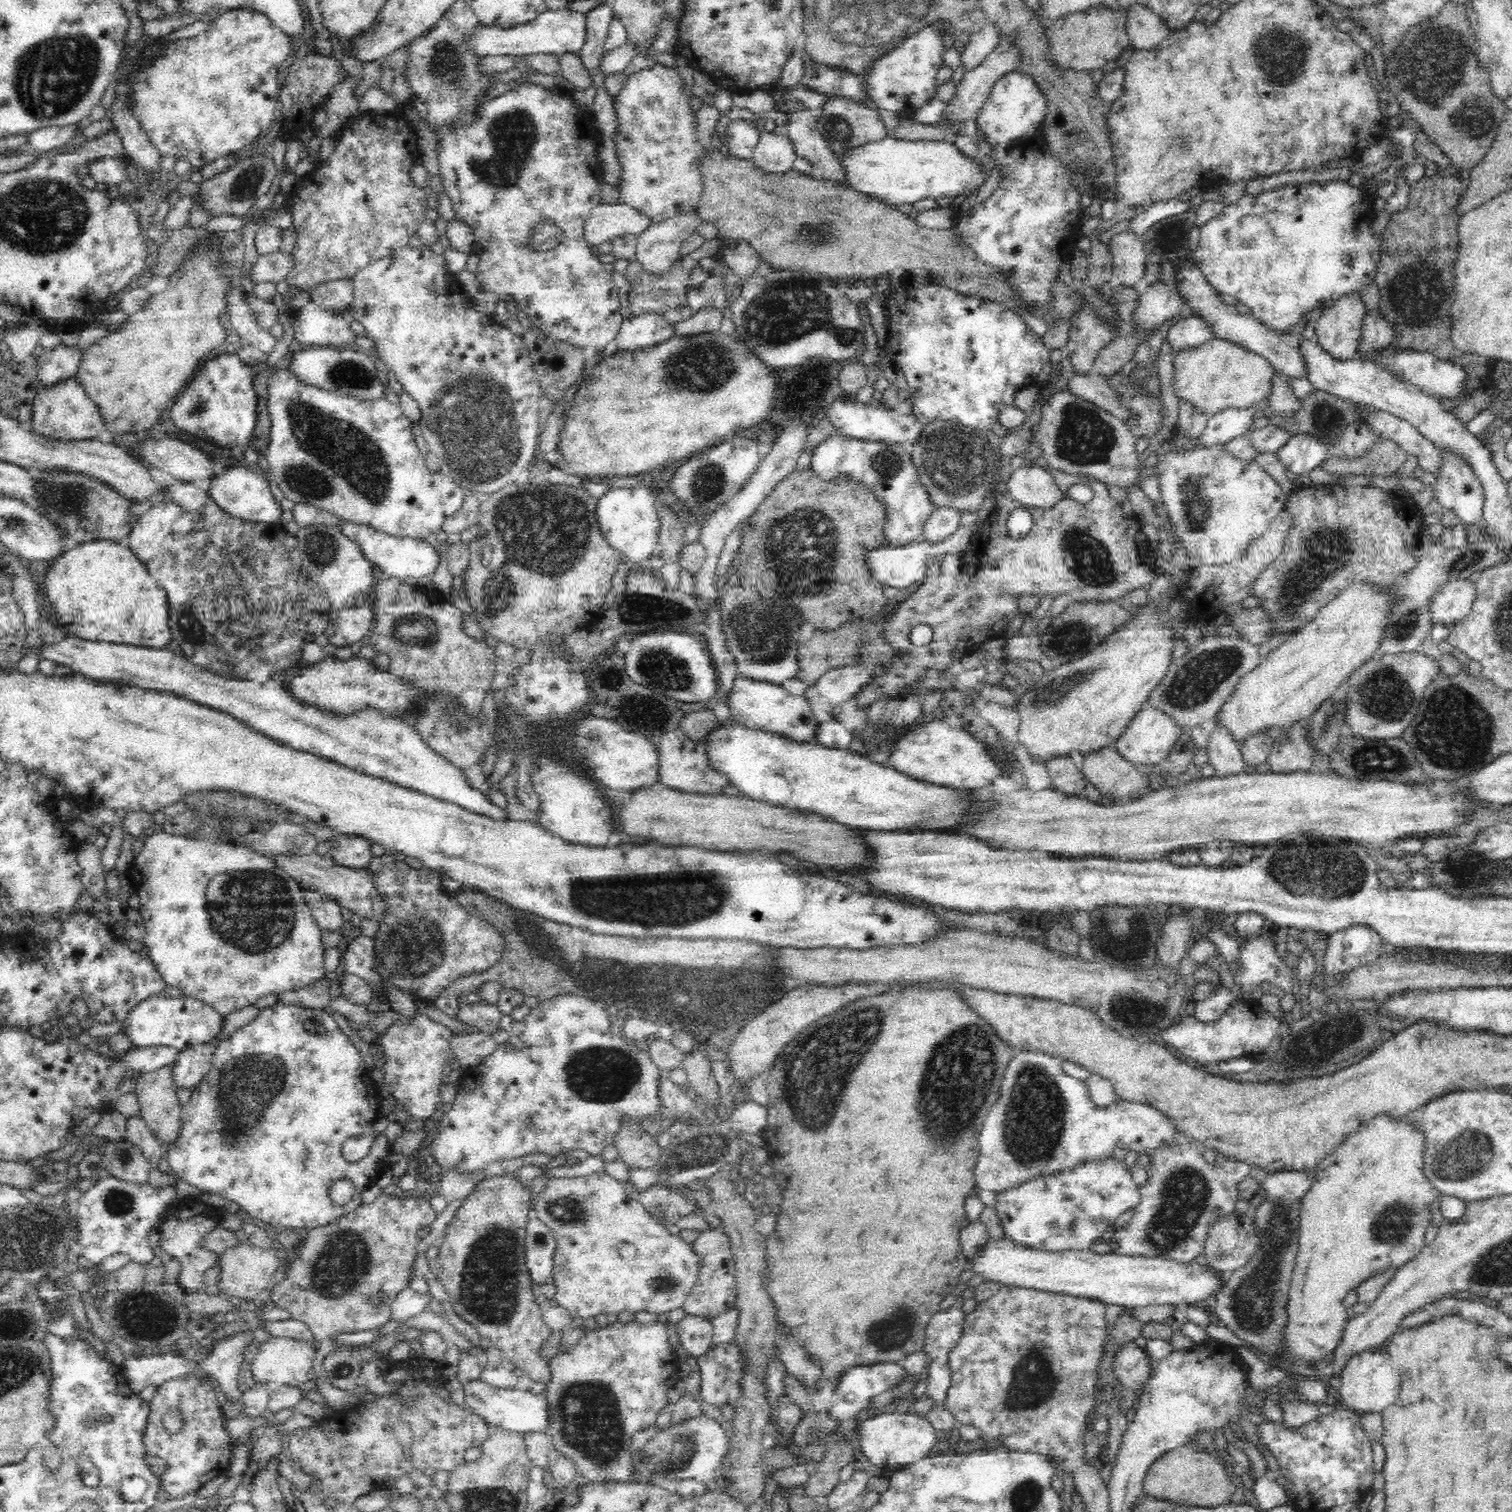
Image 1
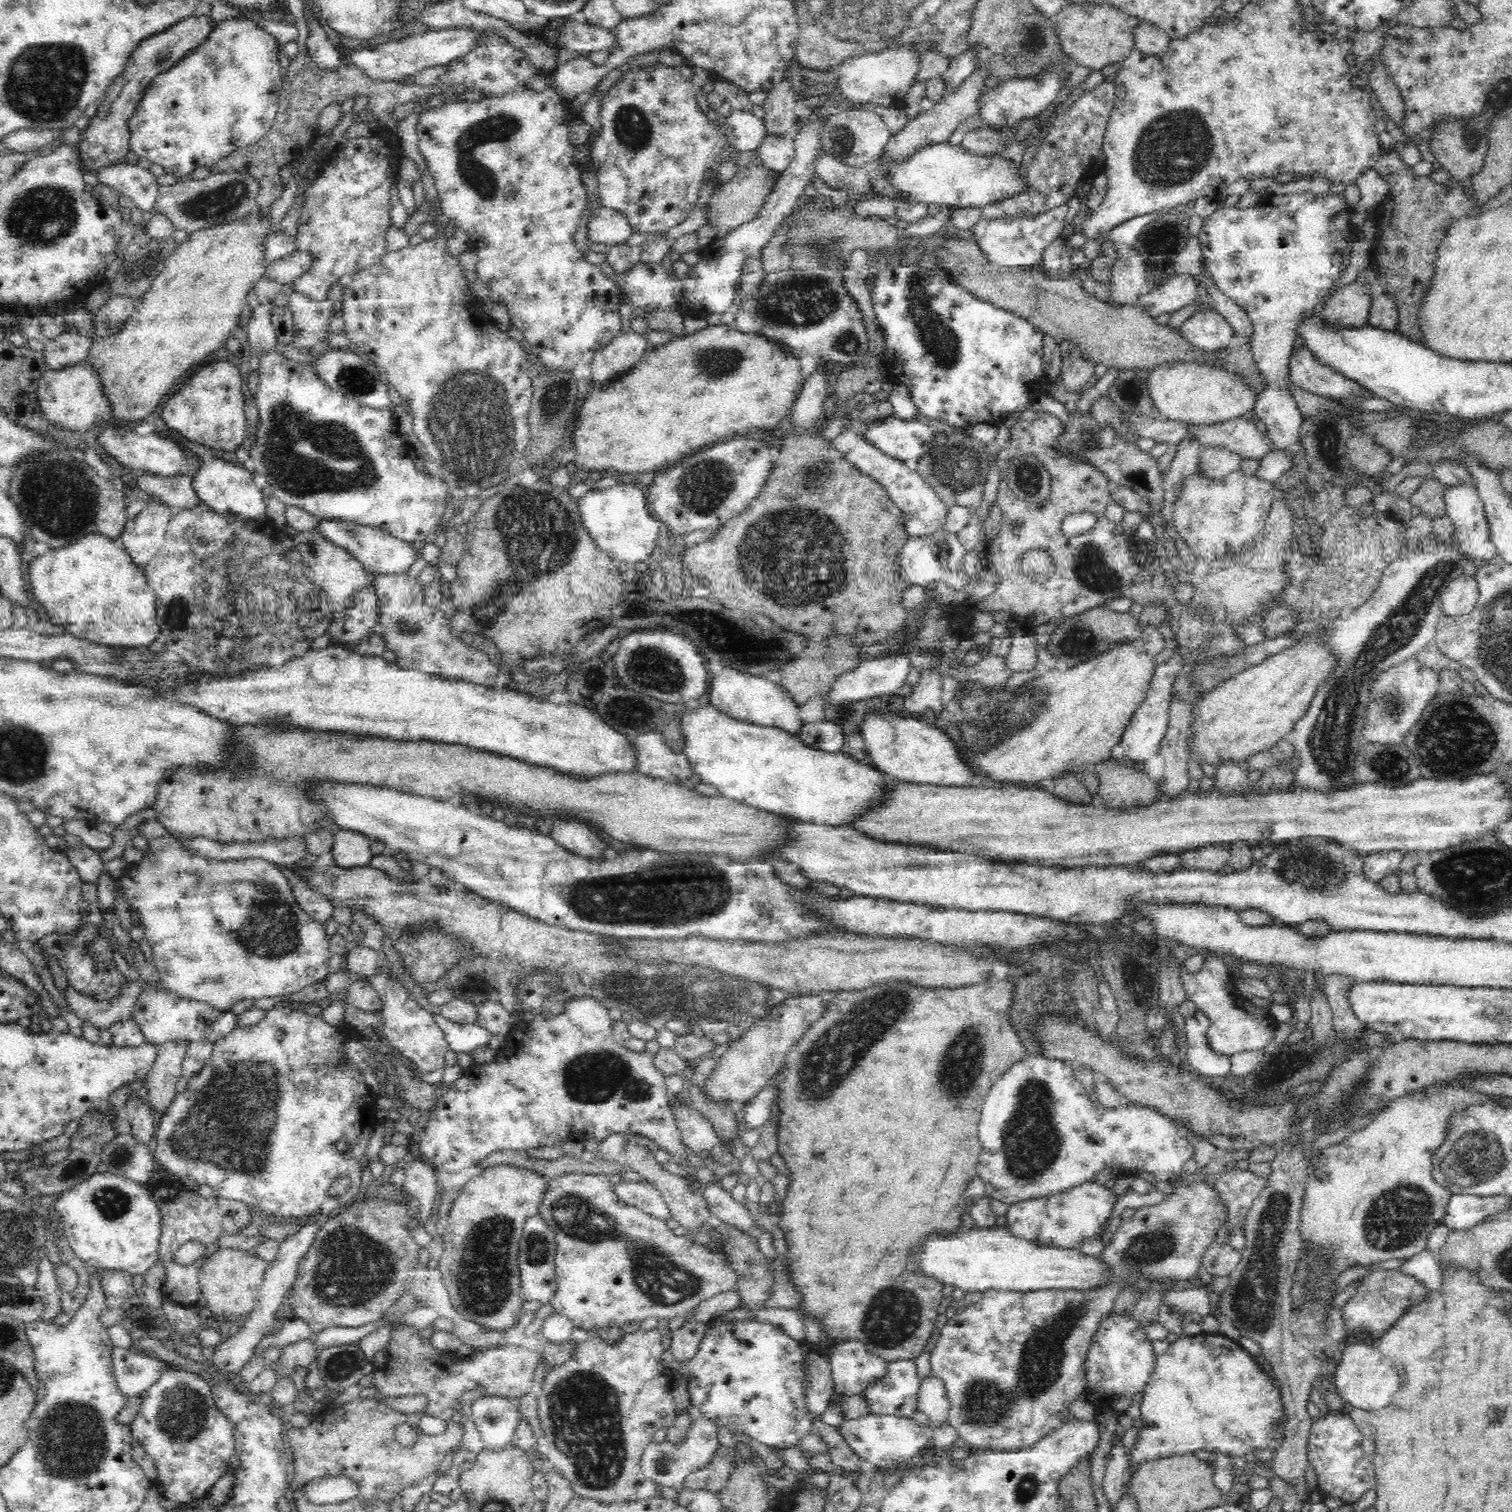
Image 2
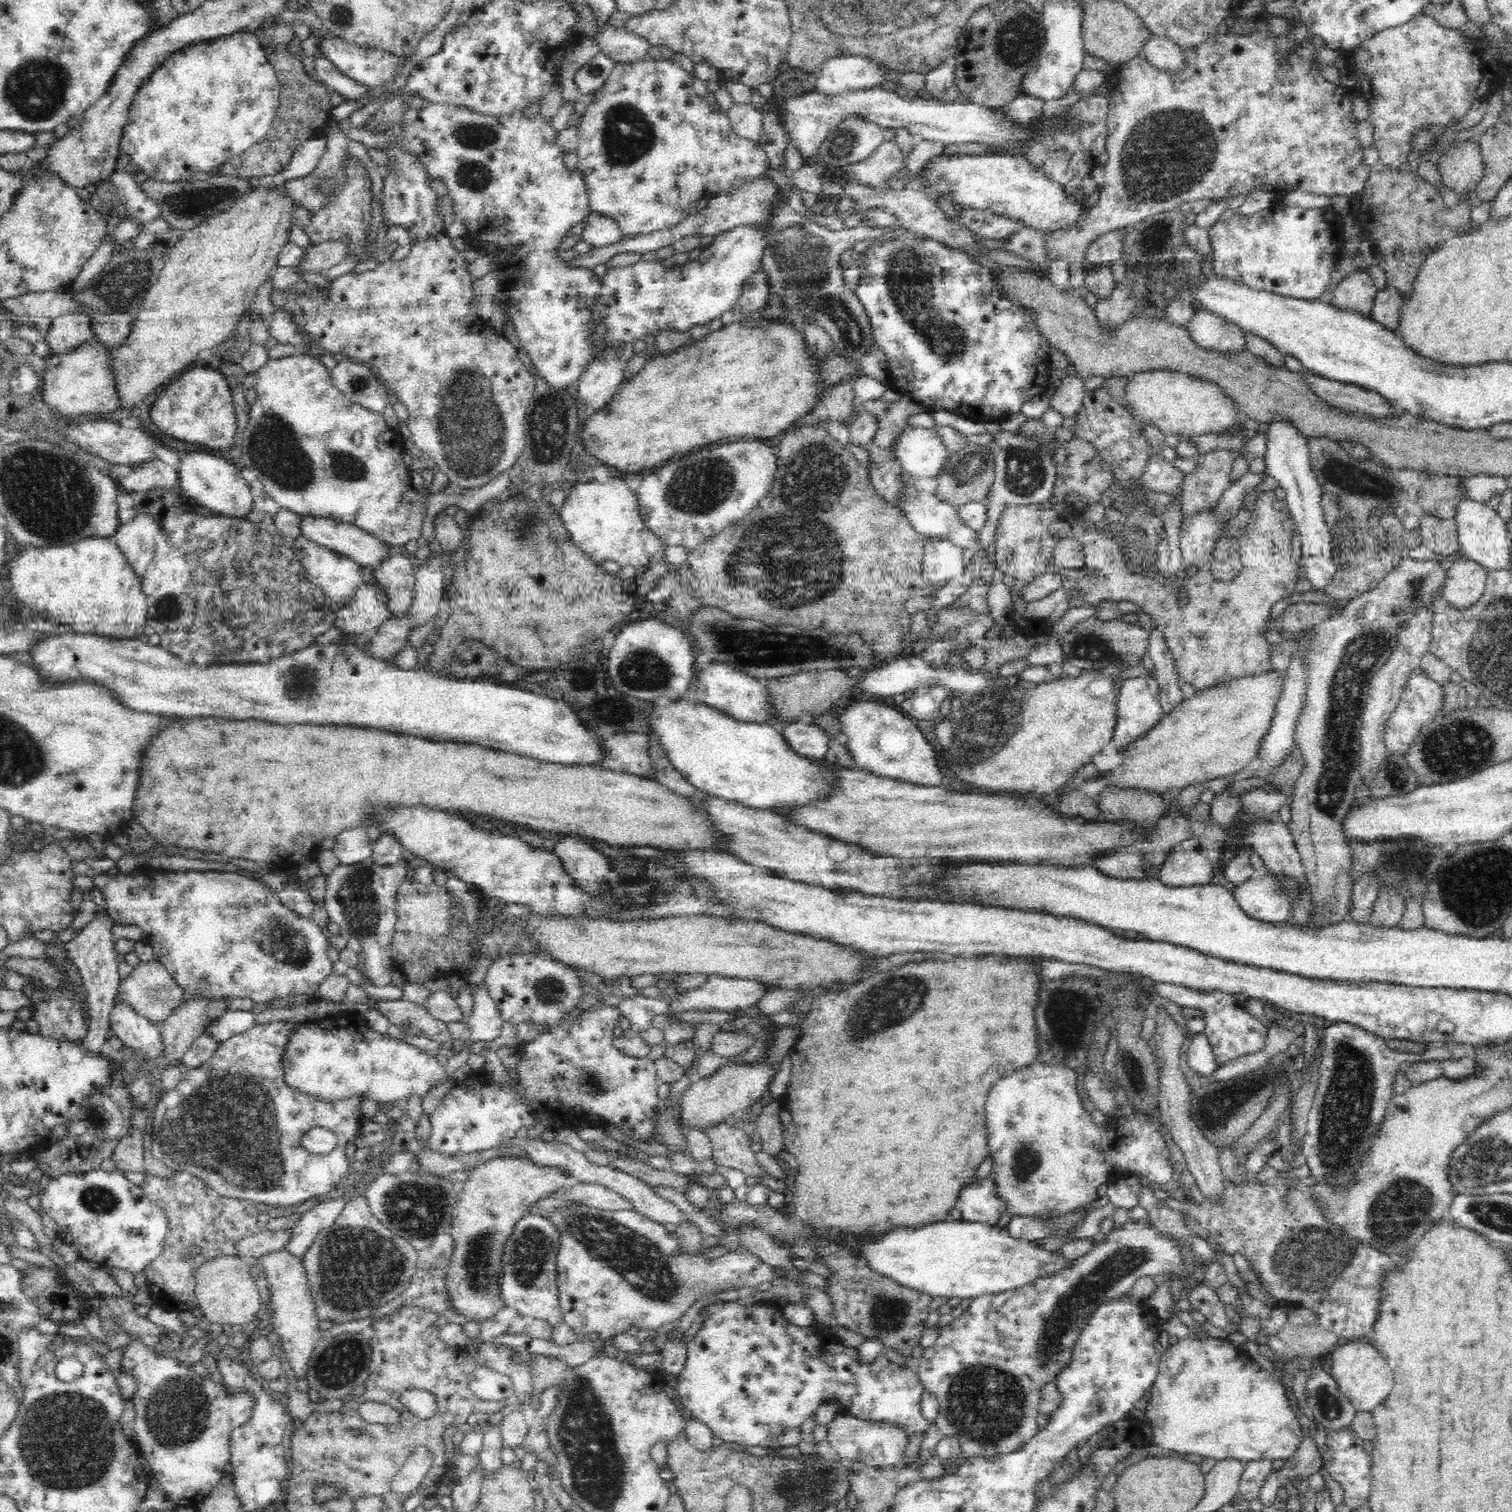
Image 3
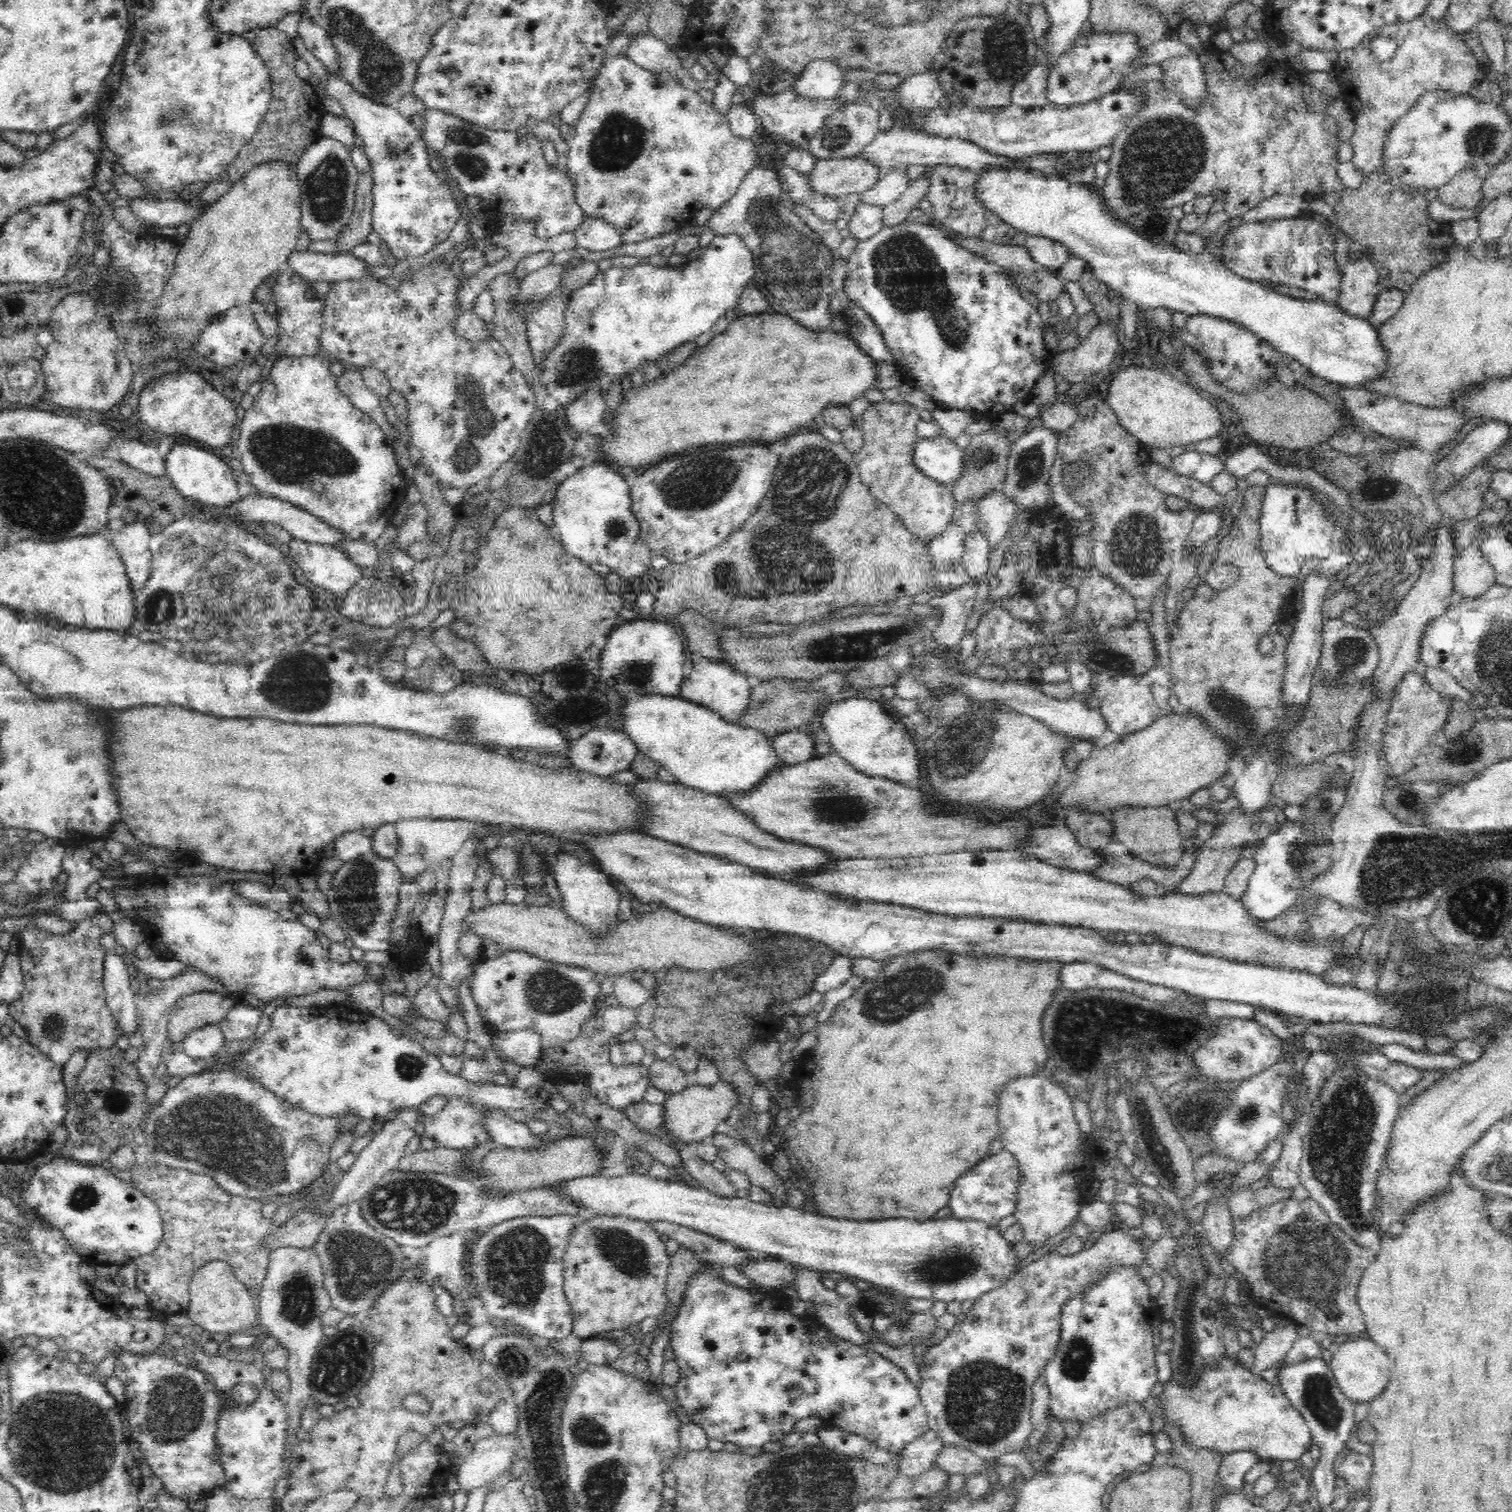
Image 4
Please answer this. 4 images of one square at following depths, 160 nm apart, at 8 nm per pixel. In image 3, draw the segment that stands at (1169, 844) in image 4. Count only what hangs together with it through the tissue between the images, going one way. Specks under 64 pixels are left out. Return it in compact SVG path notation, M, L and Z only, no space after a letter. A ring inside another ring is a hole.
M1107 786L1100 792L1099 821L1128 819L1136 821L1152 832L1157 818L1164 814L1168 807L1158 792L1149 792L1142 788L1119 788Z

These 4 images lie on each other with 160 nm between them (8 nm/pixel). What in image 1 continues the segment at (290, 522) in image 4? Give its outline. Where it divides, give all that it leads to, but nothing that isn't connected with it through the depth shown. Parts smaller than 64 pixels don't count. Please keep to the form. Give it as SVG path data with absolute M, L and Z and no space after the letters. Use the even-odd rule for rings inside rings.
M344 522L340 524L340 529L344 531L346 536L352 537L360 544L360 548L363 549L364 555L368 560L372 561L374 566L380 568L384 577L398 578L398 579L418 579L424 578L424 576L432 576L434 572L437 572L442 558L436 550L435 544L432 539L413 539L408 537L397 537L378 532L368 526L354 524L352 522Z

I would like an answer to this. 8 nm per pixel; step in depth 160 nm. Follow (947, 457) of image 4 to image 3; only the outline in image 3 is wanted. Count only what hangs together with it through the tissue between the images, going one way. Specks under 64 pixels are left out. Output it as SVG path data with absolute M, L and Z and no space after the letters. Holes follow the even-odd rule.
M909 425L895 438L891 451L900 472L916 479L935 478L948 456L933 429Z

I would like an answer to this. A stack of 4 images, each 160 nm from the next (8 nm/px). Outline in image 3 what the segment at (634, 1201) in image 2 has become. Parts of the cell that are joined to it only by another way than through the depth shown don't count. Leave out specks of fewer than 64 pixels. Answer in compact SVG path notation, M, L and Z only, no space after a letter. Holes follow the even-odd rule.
M576 1183L572 1188L558 1190L555 1194L541 1200L536 1206L530 1208L532 1212L538 1212L540 1208L545 1212L553 1211L560 1204L568 1203L568 1200L576 1200L578 1203L586 1203L592 1207L603 1209L634 1209L634 1202L622 1193L598 1183Z

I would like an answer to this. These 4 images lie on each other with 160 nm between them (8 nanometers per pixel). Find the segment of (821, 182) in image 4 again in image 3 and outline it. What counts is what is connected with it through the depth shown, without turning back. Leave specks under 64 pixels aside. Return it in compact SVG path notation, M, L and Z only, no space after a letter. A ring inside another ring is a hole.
M895 139L884 141L872 156L856 164L840 167L846 177L858 179L860 183L883 187L888 179L907 165L906 156Z

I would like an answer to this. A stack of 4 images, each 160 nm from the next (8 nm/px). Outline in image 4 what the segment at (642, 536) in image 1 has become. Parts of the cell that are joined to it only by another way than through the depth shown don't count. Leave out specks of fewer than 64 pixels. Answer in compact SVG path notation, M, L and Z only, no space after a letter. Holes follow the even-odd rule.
M603 462L583 466L574 475L566 477L553 493L554 529L568 553L578 557L587 565L606 564L612 572L624 578L636 578L651 570L652 559L657 555L648 543L640 538L641 528L632 508L630 487L616 471Z

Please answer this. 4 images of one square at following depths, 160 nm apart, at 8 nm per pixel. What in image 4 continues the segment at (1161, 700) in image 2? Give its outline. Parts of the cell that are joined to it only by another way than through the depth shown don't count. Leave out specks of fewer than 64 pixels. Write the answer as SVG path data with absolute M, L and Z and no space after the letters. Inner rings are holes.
M1146 673L1136 676L1110 677L1097 684L1094 693L1096 702L1100 703L1100 712L1105 718L1107 731L1095 742L1098 748L1106 748L1126 735L1146 728L1161 716L1161 708L1152 694L1152 684L1151 678Z

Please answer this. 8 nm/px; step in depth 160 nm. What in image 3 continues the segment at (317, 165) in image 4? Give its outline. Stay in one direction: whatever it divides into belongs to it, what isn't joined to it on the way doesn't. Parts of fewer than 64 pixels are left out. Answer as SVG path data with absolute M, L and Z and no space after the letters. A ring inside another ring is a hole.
M330 116L323 133L327 138L326 152L324 152L320 164L316 166L316 170L314 170L310 176L290 179L284 181L282 186L280 186L279 191L281 194L289 198L296 205L300 203L300 205L306 207L306 209L310 210L310 214L312 211L324 206L324 203L327 201L327 196L331 195L336 184L340 184L341 172L343 171L343 158L348 154L347 144L349 141L349 139L346 138L346 134L342 132L342 126L340 126L340 124L342 124L341 121L338 122L338 120L334 120L334 118Z

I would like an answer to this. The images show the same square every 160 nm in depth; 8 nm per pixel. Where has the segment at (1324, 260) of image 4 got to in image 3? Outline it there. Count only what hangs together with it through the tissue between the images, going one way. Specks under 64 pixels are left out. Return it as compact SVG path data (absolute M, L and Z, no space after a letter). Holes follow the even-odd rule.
M1274 201L1267 210L1250 215L1236 212L1207 228L1213 274L1248 289L1284 297L1319 301L1332 280L1334 262L1342 250L1343 216L1333 208L1304 208Z

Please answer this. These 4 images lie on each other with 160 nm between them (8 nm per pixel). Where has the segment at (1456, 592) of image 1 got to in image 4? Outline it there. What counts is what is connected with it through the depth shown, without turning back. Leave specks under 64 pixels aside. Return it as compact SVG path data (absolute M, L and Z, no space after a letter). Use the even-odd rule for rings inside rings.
M1477 541L1455 554L1453 564L1453 592L1465 598L1478 598L1496 583L1494 569L1483 558Z

